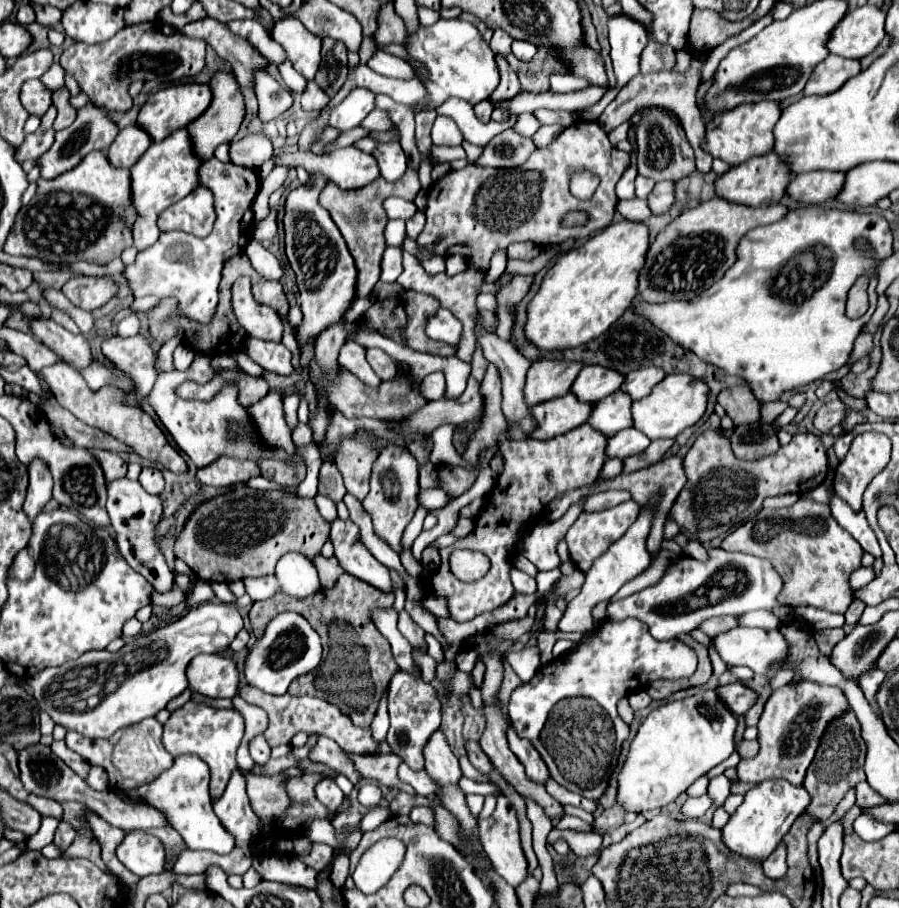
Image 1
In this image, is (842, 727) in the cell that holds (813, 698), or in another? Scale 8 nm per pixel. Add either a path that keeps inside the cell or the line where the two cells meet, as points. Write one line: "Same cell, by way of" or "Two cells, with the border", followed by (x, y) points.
Two cells, with the border (803, 785), (807, 770), (814, 760), (827, 726), (850, 709)

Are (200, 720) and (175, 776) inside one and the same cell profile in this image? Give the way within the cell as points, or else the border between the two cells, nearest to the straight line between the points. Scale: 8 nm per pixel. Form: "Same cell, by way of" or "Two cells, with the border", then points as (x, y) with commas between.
Two cells, with the border (174, 758), (184, 755), (197, 755), (203, 762), (207, 763), (210, 770), (209, 790), (212, 801)

